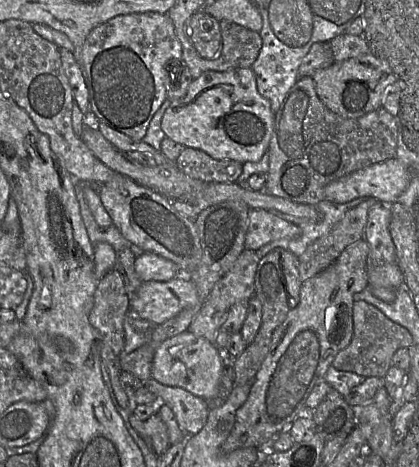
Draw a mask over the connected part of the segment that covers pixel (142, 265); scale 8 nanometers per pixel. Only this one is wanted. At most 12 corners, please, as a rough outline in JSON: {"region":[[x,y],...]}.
{"region":[[138,253],[134,268],[142,283],[169,281],[180,274],[174,262]]}

